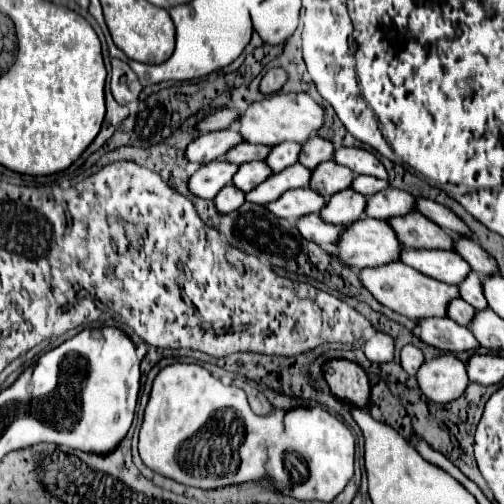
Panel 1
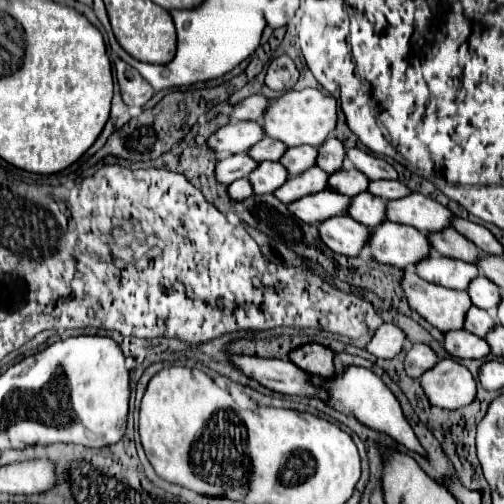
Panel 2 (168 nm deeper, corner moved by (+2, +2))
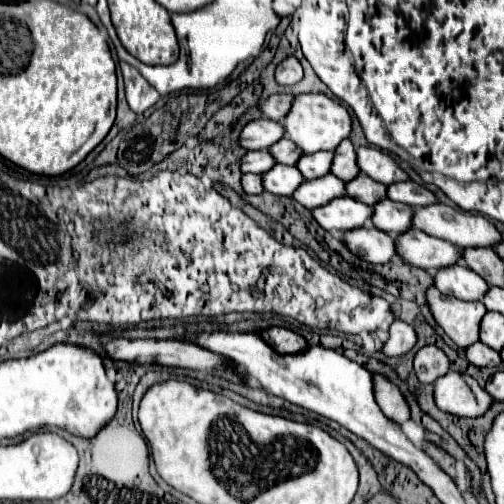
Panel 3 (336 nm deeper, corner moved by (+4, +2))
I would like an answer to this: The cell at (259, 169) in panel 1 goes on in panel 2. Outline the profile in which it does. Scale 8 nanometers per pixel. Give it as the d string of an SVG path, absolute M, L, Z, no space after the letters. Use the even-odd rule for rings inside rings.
M261 162L249 174L255 194L271 194L279 186L283 186L287 178L289 178L289 172L285 170L285 166L281 162Z

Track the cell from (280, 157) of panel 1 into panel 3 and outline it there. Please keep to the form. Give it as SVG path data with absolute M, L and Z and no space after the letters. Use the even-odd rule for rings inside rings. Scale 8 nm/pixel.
M333 152L303 154L303 160L299 160L299 164L295 164L295 166L303 174L303 178L311 180L311 178L319 178L319 176L327 174L329 166L331 166L331 160L333 160Z

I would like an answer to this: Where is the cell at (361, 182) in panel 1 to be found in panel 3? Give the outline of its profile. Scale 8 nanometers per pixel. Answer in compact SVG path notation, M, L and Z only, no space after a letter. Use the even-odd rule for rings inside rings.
M405 180L405 182L395 182L387 188L387 198L391 198L393 202L401 202L401 204L407 204L411 208L417 208L417 206L427 206L427 204L433 204L437 202L437 198L433 196L431 190L427 190L425 186L419 186L411 180Z

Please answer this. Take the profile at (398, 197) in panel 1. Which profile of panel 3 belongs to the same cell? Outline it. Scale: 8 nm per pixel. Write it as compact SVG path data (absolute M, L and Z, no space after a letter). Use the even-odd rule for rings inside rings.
M439 202L423 208L415 208L411 216L411 226L435 238L447 240L459 248L469 248L469 246L489 248L501 242L501 234L487 218L467 214Z

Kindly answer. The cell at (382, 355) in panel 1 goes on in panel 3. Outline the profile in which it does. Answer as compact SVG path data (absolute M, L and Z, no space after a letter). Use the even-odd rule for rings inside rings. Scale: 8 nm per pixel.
M395 320L389 328L389 340L383 344L383 354L385 356L401 356L405 352L409 352L415 346L415 330L401 320Z

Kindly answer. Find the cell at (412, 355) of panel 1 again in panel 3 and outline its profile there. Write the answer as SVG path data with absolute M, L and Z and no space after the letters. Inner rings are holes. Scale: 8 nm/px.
M423 346L413 360L413 370L423 384L433 384L439 376L447 374L449 360L437 346Z

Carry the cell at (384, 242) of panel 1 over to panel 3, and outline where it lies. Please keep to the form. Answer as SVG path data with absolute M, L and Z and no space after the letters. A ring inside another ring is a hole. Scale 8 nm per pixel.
M409 228L405 234L397 234L395 248L399 252L399 258L423 270L439 270L461 260L457 246L415 228Z

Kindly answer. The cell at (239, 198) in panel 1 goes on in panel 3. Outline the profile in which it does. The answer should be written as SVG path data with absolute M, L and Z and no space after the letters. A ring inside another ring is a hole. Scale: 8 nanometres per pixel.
M243 174L241 184L243 184L245 194L261 194L263 192L263 184L261 184L259 174Z

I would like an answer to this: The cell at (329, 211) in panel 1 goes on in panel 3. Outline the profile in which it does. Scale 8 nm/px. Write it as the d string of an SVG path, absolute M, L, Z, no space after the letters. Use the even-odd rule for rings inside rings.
M379 200L379 204L373 206L371 222L375 228L379 228L387 234L401 234L407 228L411 228L411 214L413 214L413 210L407 204Z

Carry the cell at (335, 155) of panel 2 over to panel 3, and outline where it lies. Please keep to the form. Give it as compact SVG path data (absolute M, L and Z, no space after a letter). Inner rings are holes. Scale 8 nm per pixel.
M343 140L343 144L339 144L339 148L335 150L335 160L331 164L331 172L345 182L353 180L359 174L359 168L355 162L355 148L349 140Z

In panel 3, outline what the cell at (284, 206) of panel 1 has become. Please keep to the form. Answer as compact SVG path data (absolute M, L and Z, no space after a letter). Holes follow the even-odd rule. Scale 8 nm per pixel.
M341 196L339 200L331 200L323 208L313 208L311 214L315 216L317 224L325 230L351 230L369 224L371 220L371 206L361 204L349 196Z

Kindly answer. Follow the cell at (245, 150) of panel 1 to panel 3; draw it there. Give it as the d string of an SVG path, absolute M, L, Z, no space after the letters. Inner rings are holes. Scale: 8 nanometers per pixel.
M283 138L283 140L279 140L275 146L271 146L269 152L271 152L271 156L275 156L275 162L287 164L287 166L295 166L295 162L299 160L299 156L303 154L303 152L301 152L291 140L287 140L287 138Z

